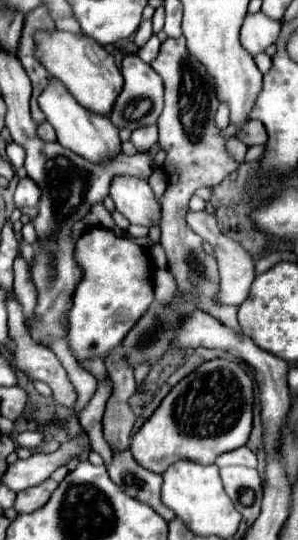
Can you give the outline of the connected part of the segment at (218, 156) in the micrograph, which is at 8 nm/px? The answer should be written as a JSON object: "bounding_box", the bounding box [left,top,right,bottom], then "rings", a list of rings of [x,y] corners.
{"bounding_box":[151,37,241,333],"rings":[[[183,37],[163,41],[157,59],[151,61],[151,67],[161,75],[165,83],[165,109],[157,121],[159,145],[167,151],[163,169],[169,175],[167,191],[161,197],[161,247],[165,249],[167,265],[177,281],[179,295],[189,295],[197,309],[209,313],[223,325],[241,333],[237,321],[239,307],[221,305],[217,301],[221,281],[217,259],[203,249],[203,239],[185,223],[185,211],[193,191],[199,187],[215,187],[221,183],[221,179],[237,169],[235,159],[225,151],[225,139],[219,135],[219,129],[213,123],[215,111],[219,107],[217,95],[213,93],[213,81],[209,75],[205,75],[201,63],[195,61],[195,71],[189,71],[191,65],[193,59],[189,59],[189,53],[185,51]]]}

